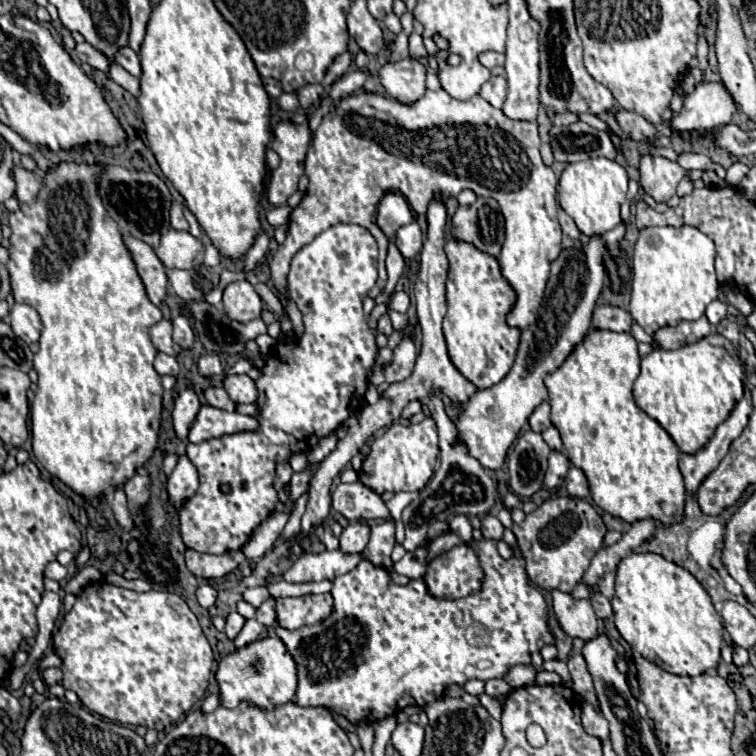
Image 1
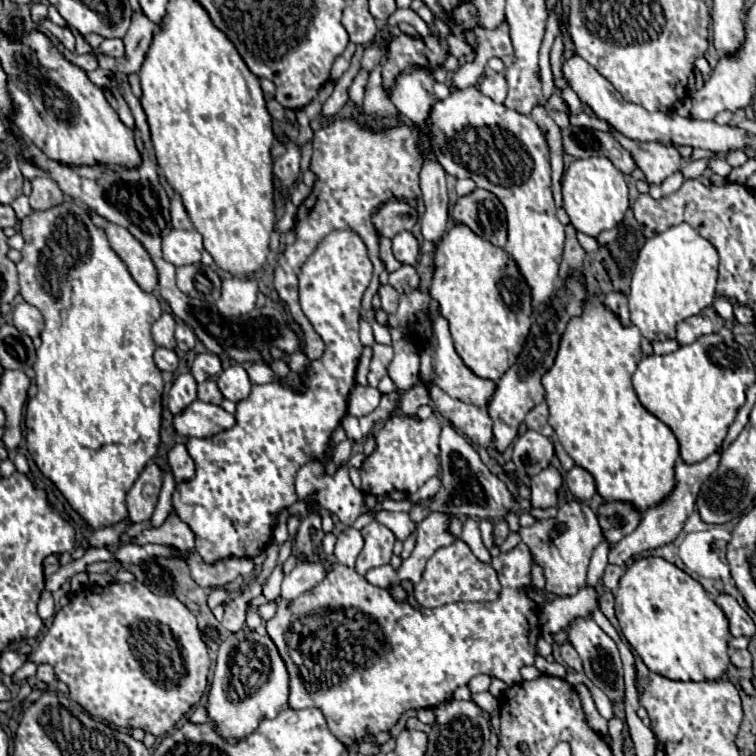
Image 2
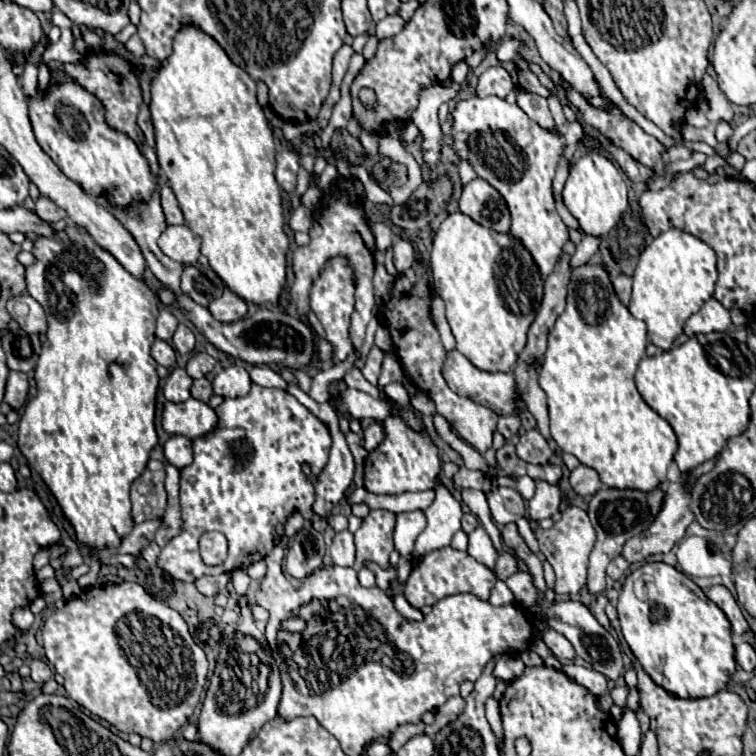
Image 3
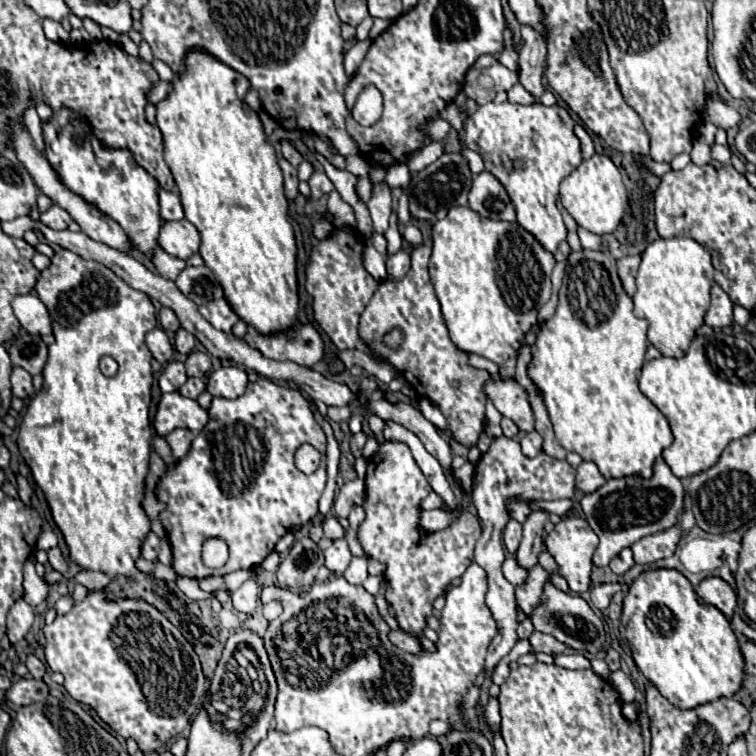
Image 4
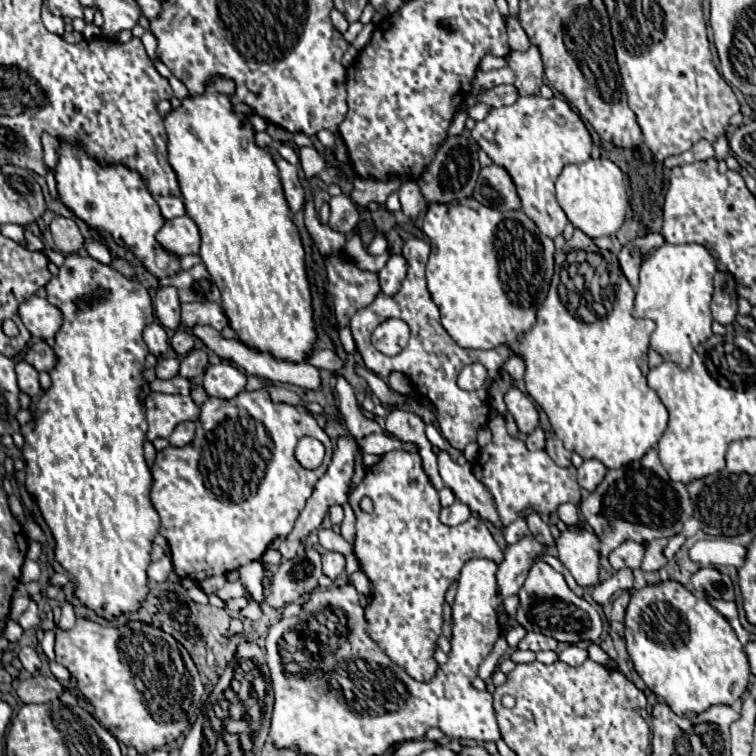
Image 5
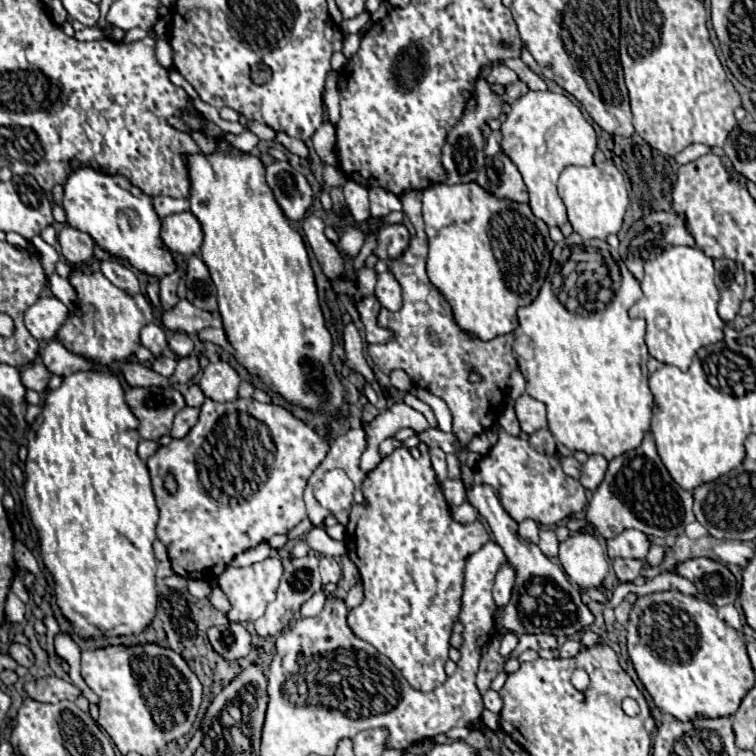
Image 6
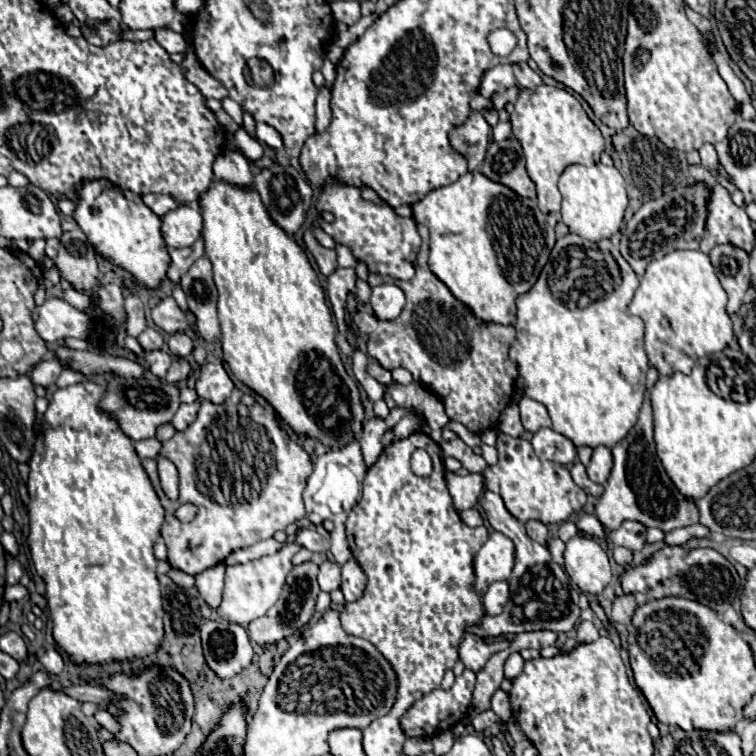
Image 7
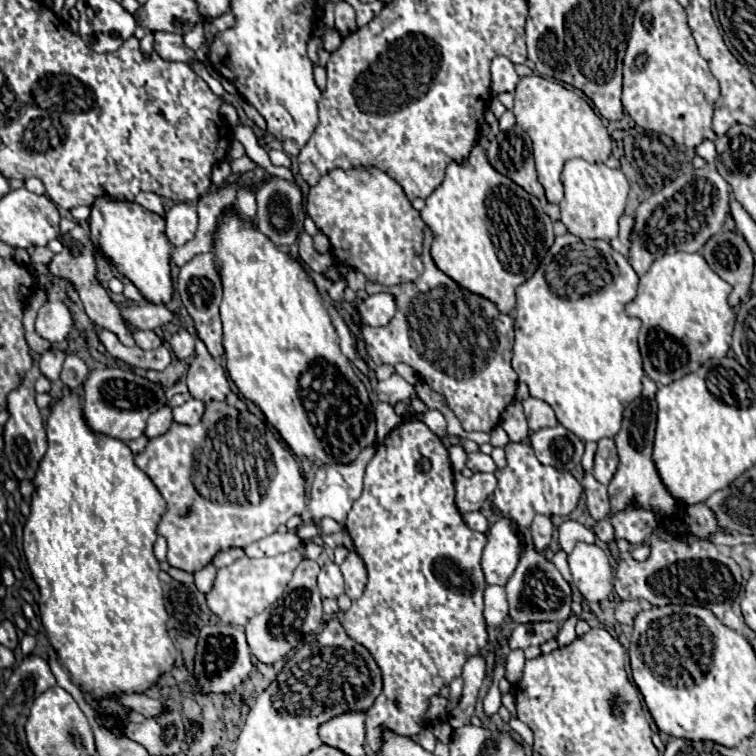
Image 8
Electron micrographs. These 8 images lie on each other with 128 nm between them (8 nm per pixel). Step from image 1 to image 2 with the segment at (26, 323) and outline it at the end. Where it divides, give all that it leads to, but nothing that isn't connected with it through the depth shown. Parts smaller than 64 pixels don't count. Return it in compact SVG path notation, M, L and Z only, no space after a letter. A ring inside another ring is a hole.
M18 302L12 308L12 322L16 326L18 332L34 338L40 334L40 330L44 328L44 318L40 314L38 308L26 304L26 302Z

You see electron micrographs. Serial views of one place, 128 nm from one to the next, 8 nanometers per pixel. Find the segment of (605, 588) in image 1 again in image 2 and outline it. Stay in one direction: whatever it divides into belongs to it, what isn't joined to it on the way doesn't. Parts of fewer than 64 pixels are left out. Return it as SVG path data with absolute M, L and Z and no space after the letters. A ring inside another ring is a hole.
M608 564L606 566L606 572L602 576L602 582L608 590L616 590L618 588L618 580L622 576L622 568L620 566L614 566L614 564Z

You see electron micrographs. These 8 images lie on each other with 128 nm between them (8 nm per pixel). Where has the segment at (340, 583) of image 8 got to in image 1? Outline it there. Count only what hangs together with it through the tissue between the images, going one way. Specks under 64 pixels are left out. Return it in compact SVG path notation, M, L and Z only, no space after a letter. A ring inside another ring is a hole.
M350 522L340 534L340 550L352 554L362 552L370 540L370 526L362 522Z

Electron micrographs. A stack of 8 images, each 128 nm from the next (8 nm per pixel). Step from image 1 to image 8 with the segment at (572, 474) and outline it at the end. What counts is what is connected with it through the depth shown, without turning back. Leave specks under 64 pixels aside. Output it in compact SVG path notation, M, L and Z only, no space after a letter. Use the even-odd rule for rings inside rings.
M602 438L598 442L598 450L594 456L594 468L592 468L594 478L602 484L608 484L616 472L616 466L618 466L618 454L616 454L614 440Z

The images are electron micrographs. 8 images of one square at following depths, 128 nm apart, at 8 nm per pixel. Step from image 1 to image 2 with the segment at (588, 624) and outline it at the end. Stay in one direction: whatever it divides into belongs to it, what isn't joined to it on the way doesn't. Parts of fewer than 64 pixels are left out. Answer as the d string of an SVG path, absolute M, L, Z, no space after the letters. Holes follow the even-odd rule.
M582 588L574 596L556 596L540 610L540 624L544 632L558 634L558 628L568 628L576 618L588 618L598 608L596 590Z

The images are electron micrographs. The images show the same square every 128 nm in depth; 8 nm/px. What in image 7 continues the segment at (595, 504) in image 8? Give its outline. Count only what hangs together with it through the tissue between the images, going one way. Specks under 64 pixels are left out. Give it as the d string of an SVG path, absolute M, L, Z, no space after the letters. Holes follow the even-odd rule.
M576 460L574 462L574 466L570 468L570 474L572 474L572 478L574 478L574 482L586 492L586 494L592 494L592 496L600 496L602 494L602 486L600 484L594 484L588 476L586 476L586 470L584 470L584 466Z

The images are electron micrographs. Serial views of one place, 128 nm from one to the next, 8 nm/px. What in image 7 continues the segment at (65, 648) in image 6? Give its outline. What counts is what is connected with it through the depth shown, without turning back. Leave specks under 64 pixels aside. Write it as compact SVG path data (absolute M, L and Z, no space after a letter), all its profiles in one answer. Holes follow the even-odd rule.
M98 710L94 718L98 720L98 724L102 724L102 726L104 726L106 730L110 730L112 734L116 734L116 732L118 732L118 728L120 728L120 726L118 726L118 722L114 720L114 716L112 716L108 710Z

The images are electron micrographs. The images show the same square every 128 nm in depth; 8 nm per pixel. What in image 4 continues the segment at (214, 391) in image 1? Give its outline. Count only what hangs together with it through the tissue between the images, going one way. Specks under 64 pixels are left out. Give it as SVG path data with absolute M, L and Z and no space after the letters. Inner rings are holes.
M188 378L188 382L186 382L178 392L180 392L182 396L186 396L186 398L196 400L204 390L206 390L204 380L200 380L200 378Z

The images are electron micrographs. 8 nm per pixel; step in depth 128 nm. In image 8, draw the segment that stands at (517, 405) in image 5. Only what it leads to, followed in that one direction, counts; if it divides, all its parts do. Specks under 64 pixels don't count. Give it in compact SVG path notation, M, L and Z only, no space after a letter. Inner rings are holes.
M526 398L522 404L524 404L524 414L528 418L528 428L532 432L536 432L540 428L546 428L546 426L556 426L558 424L558 420L554 416L554 410L544 400Z

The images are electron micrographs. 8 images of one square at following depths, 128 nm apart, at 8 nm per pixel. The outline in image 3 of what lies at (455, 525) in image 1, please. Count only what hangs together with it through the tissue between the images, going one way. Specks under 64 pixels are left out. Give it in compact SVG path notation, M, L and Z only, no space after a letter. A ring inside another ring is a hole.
M478 526L476 530L472 530L468 534L468 554L474 560L478 560L480 564L484 564L488 568L494 568L498 552L494 550L492 540L490 540L490 536L486 534L486 530L482 526Z

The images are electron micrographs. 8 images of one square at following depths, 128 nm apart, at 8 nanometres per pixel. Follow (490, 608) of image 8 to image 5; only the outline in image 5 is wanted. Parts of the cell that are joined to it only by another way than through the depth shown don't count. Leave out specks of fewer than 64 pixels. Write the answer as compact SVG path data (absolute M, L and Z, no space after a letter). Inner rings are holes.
M528 534L524 540L508 546L504 550L504 562L498 566L496 580L498 580L498 590L504 594L504 598L518 594L520 586L528 578L530 568L534 566L536 558L544 552L542 544Z

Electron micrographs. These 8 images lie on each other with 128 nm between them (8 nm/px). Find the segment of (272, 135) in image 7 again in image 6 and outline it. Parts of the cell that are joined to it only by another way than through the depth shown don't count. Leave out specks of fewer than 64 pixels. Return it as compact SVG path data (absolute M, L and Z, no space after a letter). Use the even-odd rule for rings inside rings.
M278 134L276 136L276 142L280 142L288 152L292 152L292 154L296 154L296 156L300 156L300 158L308 158L308 146L302 142L302 140L298 140L298 138L290 138L290 136L286 136L286 134Z

